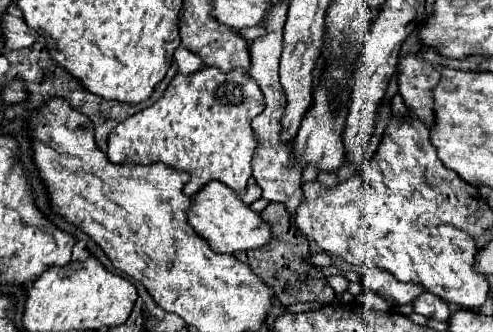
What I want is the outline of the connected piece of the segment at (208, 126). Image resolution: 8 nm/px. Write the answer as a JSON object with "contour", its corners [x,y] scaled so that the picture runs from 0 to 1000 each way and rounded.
{"contour":[[[414,199],[389,223],[357,223],[320,307],[292,325],[288,337],[276,337],[227,392],[219,410],[219,476],[235,494],[252,482],[280,494],[333,488],[349,506],[377,512],[385,524],[385,548],[373,560],[377,590],[398,590],[402,572],[426,542],[446,542],[471,572],[491,578],[503,560],[503,536],[511,530],[511,476],[527,440],[511,392],[511,361],[531,337],[531,325],[531,271],[491,211],[446,217],[442,205]]]}

